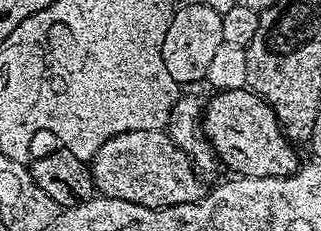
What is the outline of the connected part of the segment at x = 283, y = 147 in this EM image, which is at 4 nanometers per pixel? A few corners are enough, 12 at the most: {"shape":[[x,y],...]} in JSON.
{"shape":[[217,91],[202,107],[213,156],[246,177],[302,166],[258,93]]}

